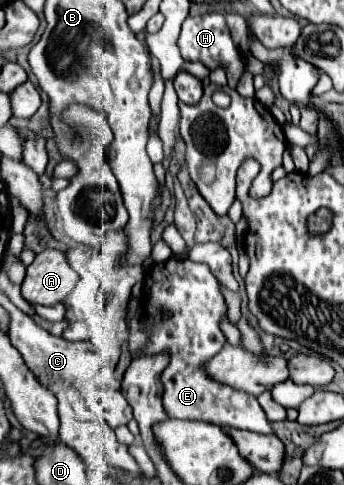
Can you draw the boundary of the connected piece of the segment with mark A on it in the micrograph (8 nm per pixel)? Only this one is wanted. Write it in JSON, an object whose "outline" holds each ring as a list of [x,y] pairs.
{"outline":[[[44,250],[36,254],[36,260],[26,268],[22,296],[32,304],[54,306],[64,302],[76,284],[78,274],[68,264],[66,254],[60,250]]]}

